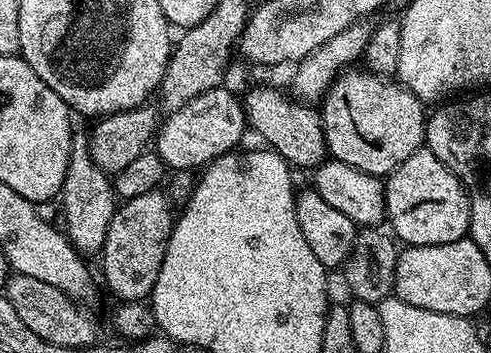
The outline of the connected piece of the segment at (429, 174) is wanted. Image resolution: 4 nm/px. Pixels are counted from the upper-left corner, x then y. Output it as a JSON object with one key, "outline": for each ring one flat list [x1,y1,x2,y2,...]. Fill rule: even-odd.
{"outline":[[427,148,416,150,414,156,402,160,402,164,387,175,384,208,387,225,392,225,391,233,405,247,449,244,469,233,468,196,464,186,454,172,450,172,450,168,446,168,446,164]]}

